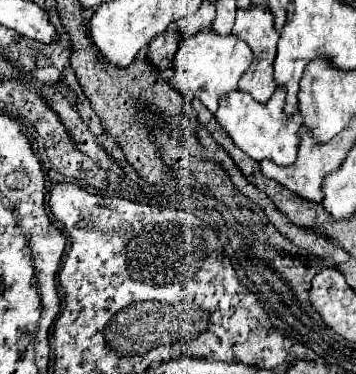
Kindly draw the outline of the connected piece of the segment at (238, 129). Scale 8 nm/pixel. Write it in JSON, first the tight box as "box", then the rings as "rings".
{"box":[215,88,303,166],"rings":[[[277,88],[271,100],[265,104],[259,104],[251,98],[251,94],[243,90],[231,90],[229,94],[223,94],[219,98],[219,108],[215,112],[217,122],[227,130],[227,134],[233,138],[233,142],[253,160],[261,162],[263,158],[273,160],[279,166],[291,166],[297,158],[299,148],[299,128],[303,124],[303,116],[297,110],[295,114],[285,114],[285,92],[283,88]]]}

